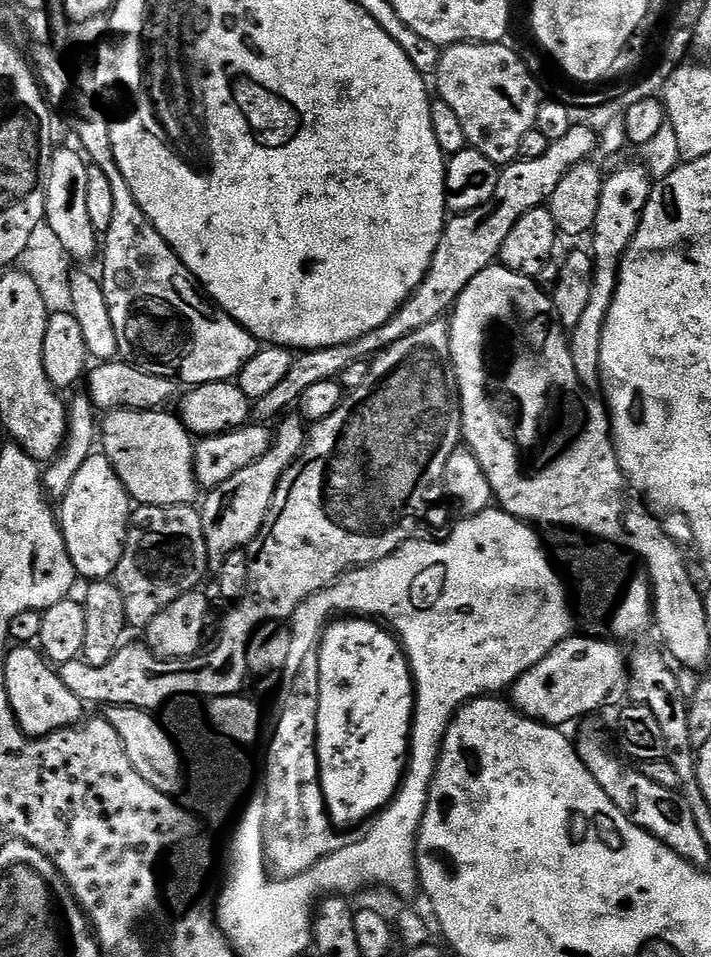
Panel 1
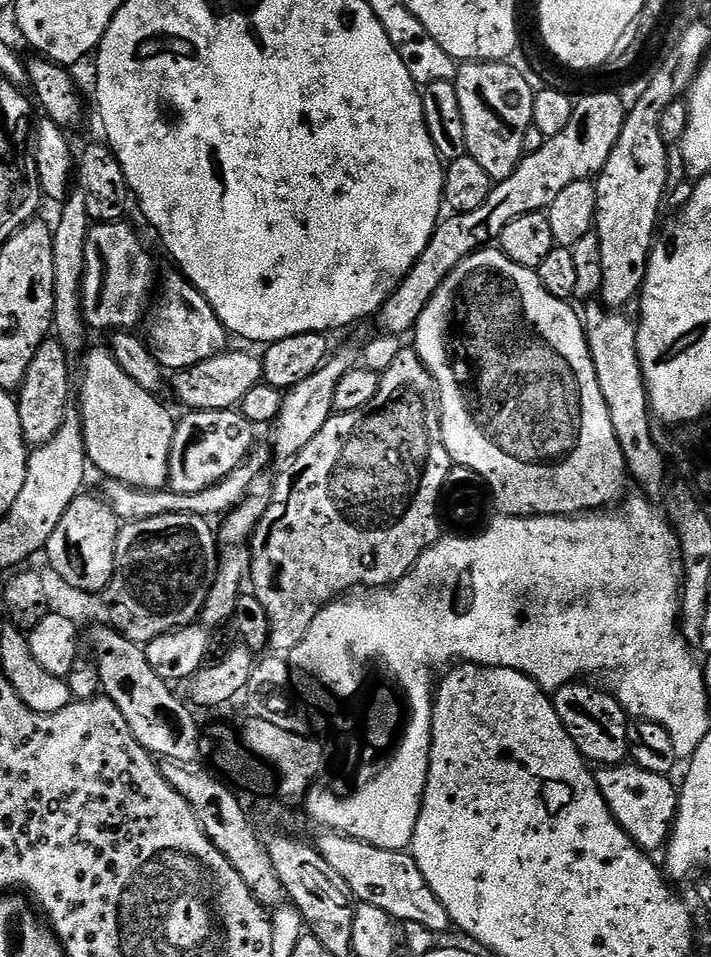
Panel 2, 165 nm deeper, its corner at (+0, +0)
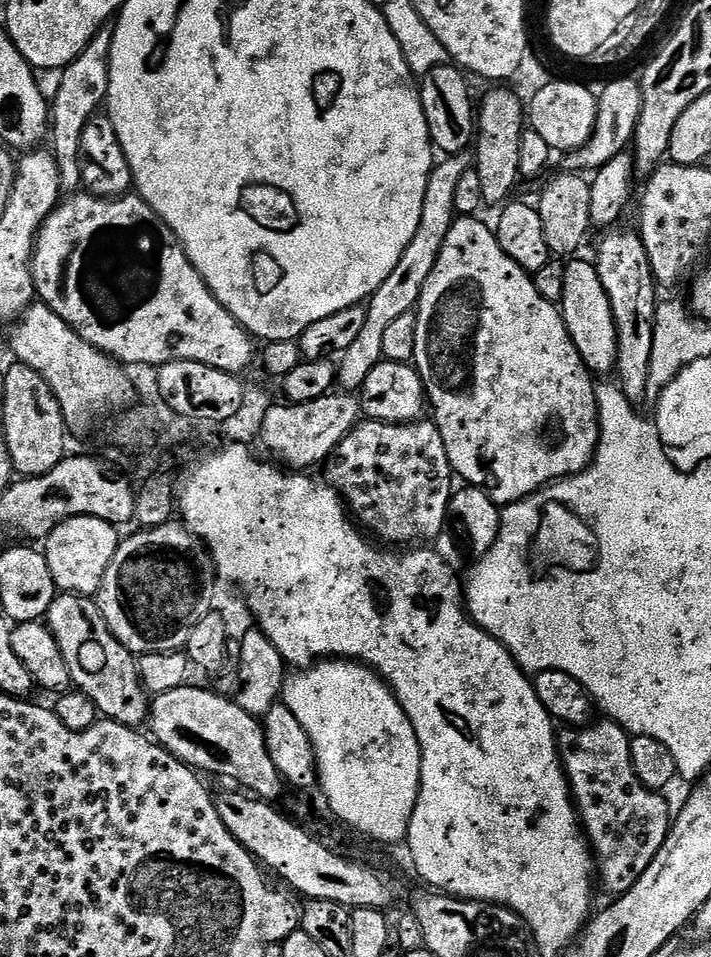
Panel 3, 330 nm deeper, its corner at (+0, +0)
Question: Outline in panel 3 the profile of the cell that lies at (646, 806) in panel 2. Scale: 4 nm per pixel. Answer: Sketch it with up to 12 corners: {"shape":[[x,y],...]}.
{"shape":[[615,720],[558,736],[598,880],[630,891],[670,812]]}

